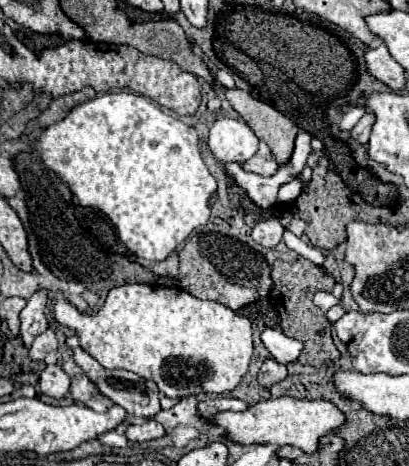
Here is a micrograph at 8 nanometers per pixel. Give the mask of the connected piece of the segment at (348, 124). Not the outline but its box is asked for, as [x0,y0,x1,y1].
[341,106,365,130]

